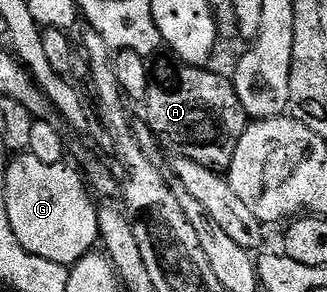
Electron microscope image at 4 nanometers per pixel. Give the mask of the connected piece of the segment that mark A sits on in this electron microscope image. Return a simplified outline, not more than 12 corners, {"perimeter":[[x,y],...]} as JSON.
{"perimeter":[[160,52],[142,103],[173,151],[227,171],[250,123],[231,78]]}

